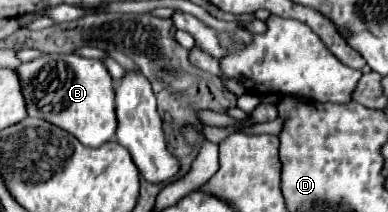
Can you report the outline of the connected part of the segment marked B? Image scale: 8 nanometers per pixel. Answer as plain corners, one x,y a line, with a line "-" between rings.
42,54
40,58
18,66
16,72
28,116
46,118
90,148
98,148
114,138
114,84
100,60
88,60
76,54

